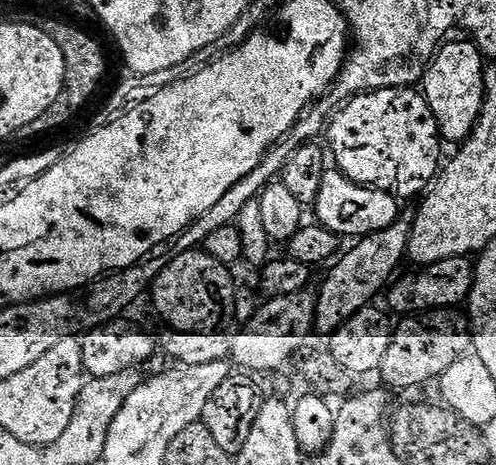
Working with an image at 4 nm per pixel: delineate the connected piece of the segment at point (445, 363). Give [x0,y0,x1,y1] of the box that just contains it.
[377,309,472,388]

